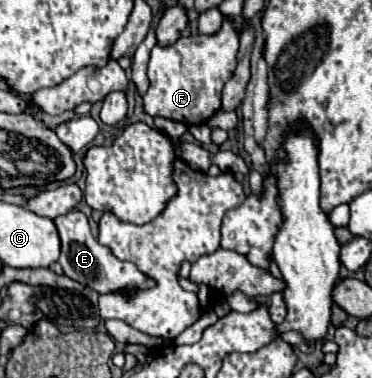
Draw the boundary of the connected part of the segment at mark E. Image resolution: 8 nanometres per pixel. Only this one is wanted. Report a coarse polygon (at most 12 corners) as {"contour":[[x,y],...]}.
{"contour":[[84,213],[54,219],[64,275],[98,295],[154,287],[100,245]]}

